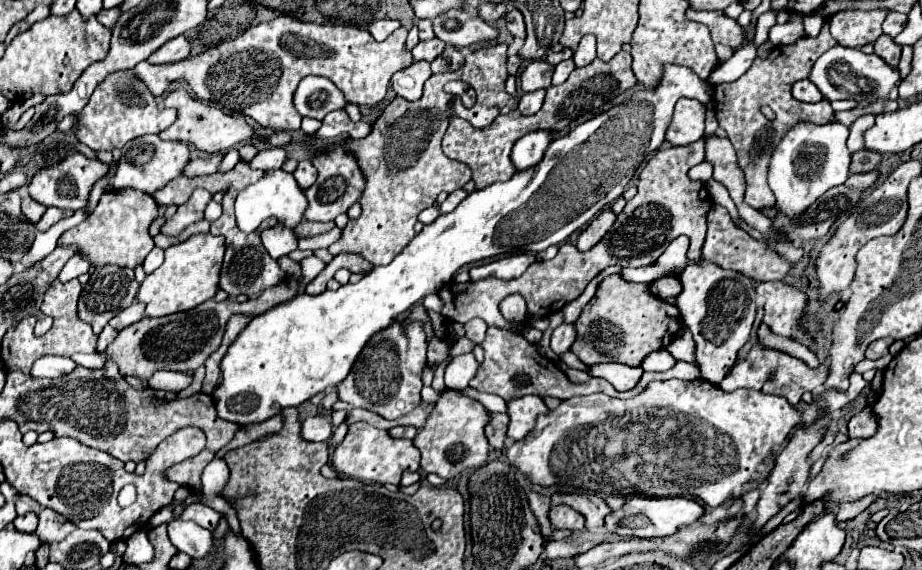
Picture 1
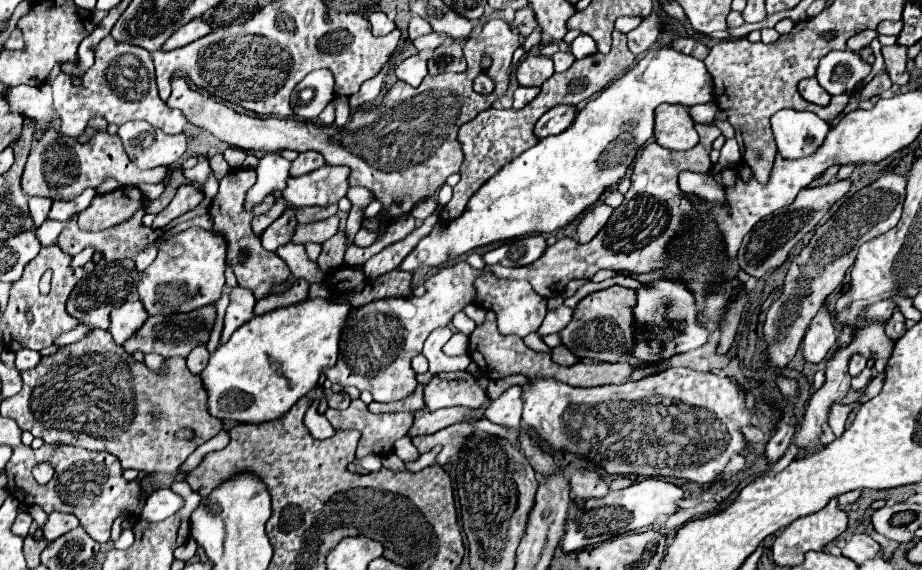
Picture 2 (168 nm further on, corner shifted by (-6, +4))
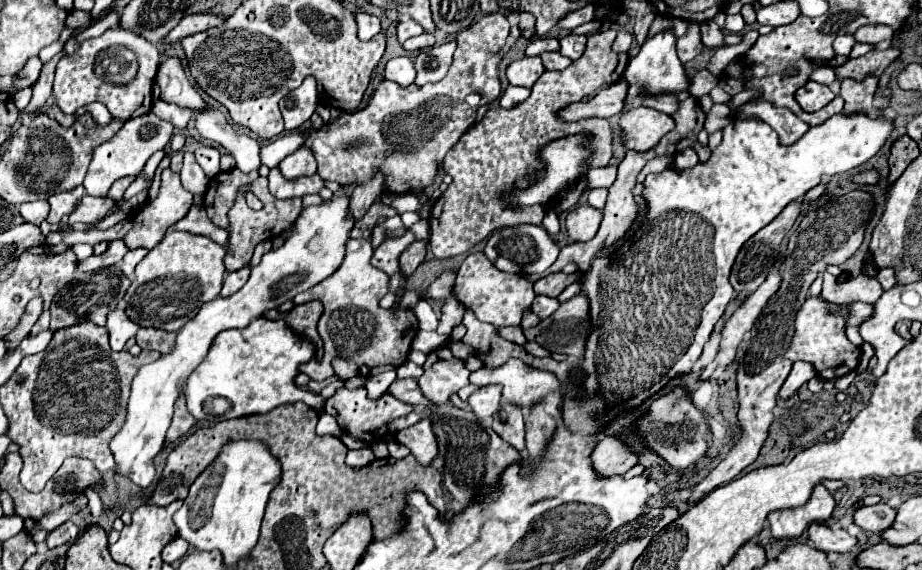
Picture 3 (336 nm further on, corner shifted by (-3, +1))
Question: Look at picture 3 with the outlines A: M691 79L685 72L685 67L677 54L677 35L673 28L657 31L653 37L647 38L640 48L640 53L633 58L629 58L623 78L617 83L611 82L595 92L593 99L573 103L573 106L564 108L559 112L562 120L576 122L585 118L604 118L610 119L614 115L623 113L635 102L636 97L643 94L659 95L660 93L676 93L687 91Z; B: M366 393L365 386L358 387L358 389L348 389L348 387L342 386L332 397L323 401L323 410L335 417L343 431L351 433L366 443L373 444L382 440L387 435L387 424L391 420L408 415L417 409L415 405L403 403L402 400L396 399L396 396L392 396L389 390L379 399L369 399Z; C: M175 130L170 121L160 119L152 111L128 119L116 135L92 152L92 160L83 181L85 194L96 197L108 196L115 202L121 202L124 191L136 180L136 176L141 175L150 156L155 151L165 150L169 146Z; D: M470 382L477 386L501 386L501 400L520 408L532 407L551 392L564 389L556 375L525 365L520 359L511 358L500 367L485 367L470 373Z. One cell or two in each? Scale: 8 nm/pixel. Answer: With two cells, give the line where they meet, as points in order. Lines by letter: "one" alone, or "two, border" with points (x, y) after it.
A: two, border (623, 78), (628, 86), (626, 96), (626, 104), (628, 106)
B: one
C: two, border (135, 176), (129, 175), (117, 179), (109, 187), (107, 195)
D: one

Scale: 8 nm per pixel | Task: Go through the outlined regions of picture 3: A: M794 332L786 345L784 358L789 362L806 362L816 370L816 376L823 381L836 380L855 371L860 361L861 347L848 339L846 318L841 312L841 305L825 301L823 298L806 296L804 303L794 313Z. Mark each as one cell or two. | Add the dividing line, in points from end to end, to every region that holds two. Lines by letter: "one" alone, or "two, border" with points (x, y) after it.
A: one

